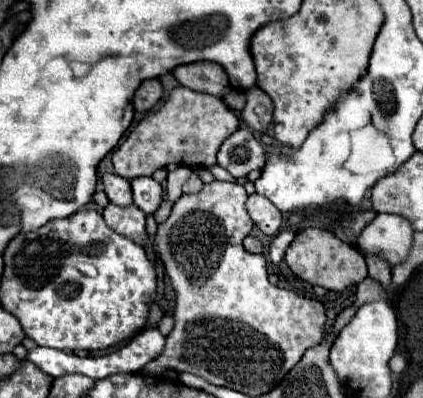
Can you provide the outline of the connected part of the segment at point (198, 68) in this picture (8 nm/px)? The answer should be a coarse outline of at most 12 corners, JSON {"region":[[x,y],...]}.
{"region":[[189,63],[173,71],[193,91],[225,97],[229,77],[219,63]]}

